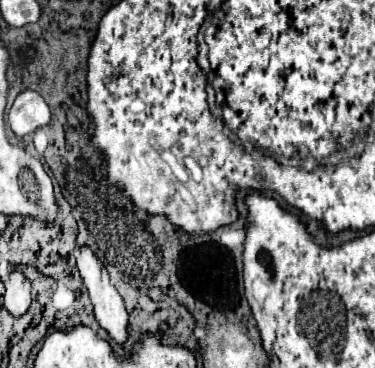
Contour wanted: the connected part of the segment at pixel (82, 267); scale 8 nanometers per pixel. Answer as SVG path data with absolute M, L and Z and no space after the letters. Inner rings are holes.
M80 246L76 248L76 264L90 292L96 320L118 344L122 344L128 336L128 312L124 308L122 296L108 280L104 262L96 258L90 246Z

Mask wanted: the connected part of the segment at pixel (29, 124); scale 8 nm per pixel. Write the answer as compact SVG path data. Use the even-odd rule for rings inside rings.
M22 90L8 112L8 124L12 132L16 136L26 136L36 128L46 126L48 122L50 122L50 108L46 100L34 90Z

